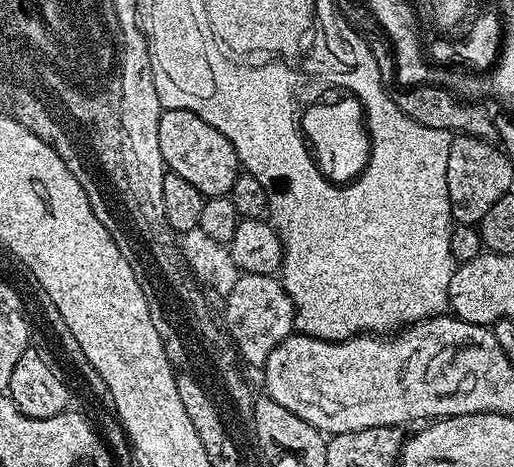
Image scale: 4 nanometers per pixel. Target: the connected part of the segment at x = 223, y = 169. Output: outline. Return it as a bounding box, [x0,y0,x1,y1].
[158,110,242,199]

